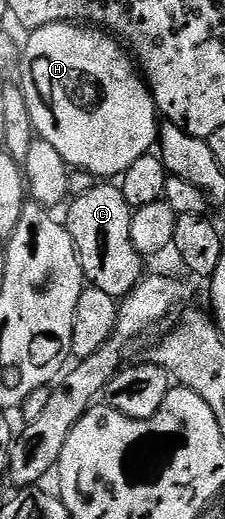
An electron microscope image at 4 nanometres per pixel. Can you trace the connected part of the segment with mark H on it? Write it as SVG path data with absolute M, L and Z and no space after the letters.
M55 23L54 25L40 27L27 37L29 39L22 43L22 50L18 55L18 72L20 71L18 82L26 97L26 109L30 109L32 129L39 138L45 139L50 145L54 145L54 149L58 149L58 153L62 153L62 157L67 161L69 168L77 171L88 171L101 180L108 181L113 178L111 175L123 176L124 171L130 169L130 165L134 165L134 161L138 161L138 157L149 154L157 146L161 120L158 118L152 93L148 90L148 85L144 82L131 54L113 36L92 25Z

